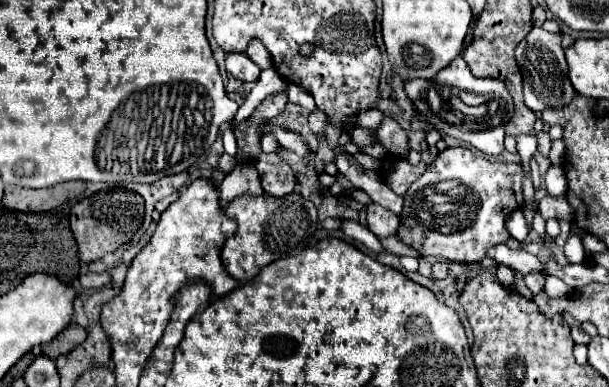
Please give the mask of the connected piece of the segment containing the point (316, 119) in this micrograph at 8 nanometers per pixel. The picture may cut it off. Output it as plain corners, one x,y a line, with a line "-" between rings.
313,111
313,113
309,115
309,127
311,127
311,131
313,131
317,137
323,135
325,123
327,123
327,115
325,115
323,111

